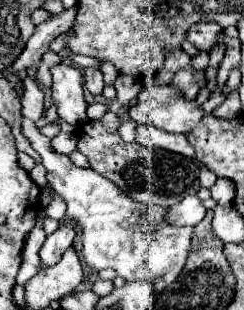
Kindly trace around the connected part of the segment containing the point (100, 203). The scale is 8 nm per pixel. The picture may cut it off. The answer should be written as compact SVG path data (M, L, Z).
M27 117L21 121L21 133L39 153L47 171L47 183L65 199L67 217L83 229L83 259L93 271L113 267L125 281L151 281L161 293L179 277L191 249L193 227L175 227L165 221L165 209L131 201L115 183L107 181L93 169L75 167L67 155L53 151L51 139L41 135Z

